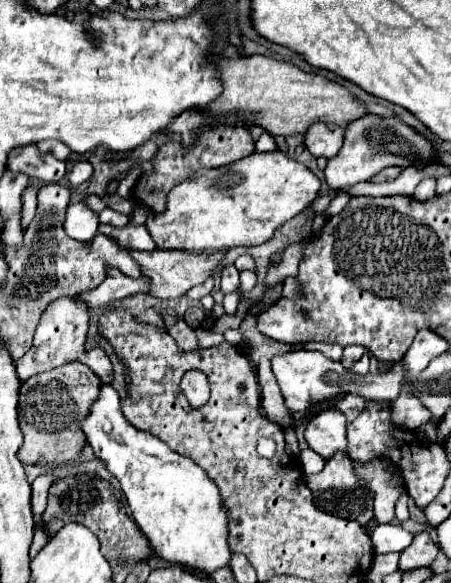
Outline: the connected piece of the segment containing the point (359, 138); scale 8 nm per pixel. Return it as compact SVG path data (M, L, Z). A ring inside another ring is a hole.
M368 114L346 128L344 146L336 154L336 158L328 160L324 174L328 174L328 188L344 188L344 186L350 188L358 182L370 180L374 174L378 174L386 166L406 168L410 164L422 166L426 162L434 162L432 142L428 142L424 136L420 136L416 130L412 130L398 118L386 120L376 114Z

